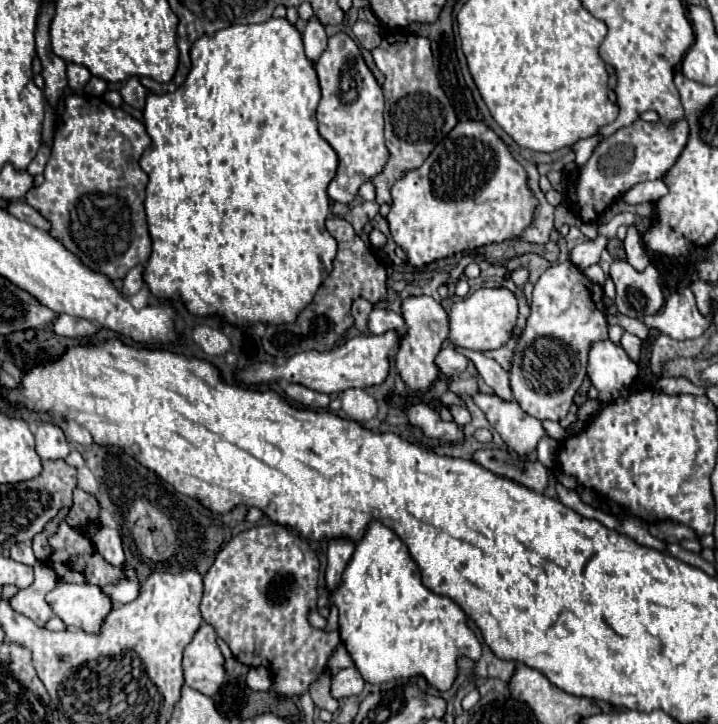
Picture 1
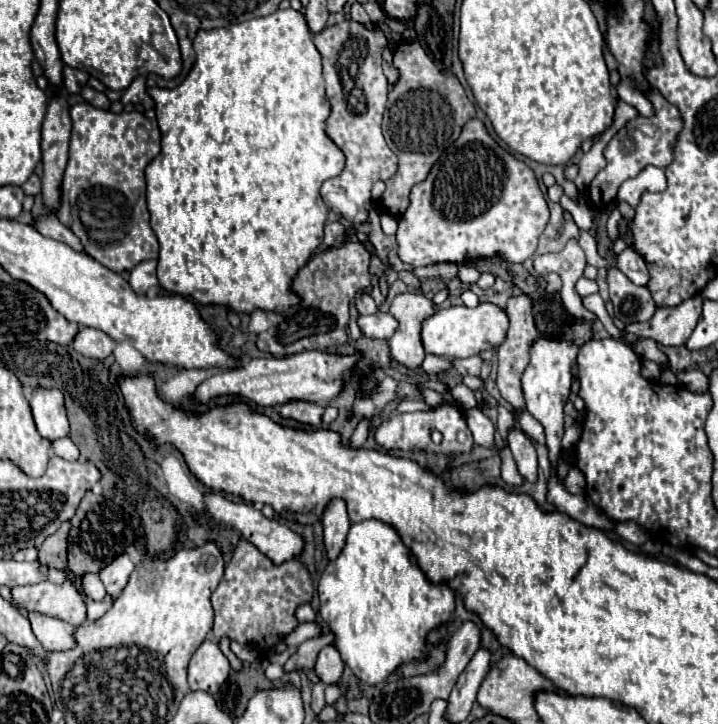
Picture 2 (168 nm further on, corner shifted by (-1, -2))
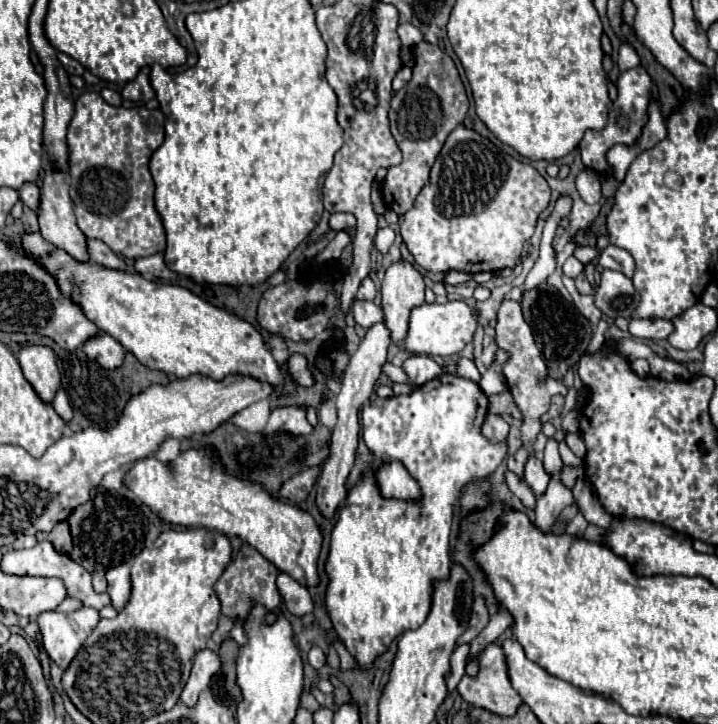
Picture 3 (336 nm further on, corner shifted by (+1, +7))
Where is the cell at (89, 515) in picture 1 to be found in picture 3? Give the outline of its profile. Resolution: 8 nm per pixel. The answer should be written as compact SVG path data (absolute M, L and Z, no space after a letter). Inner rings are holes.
M95 487L91 491L91 499L71 513L69 525L73 535L73 551L69 553L69 557L73 557L73 561L77 561L91 573L95 571L105 573L113 565L129 561L147 545L149 519L145 517L141 507L127 495L107 491L103 487Z

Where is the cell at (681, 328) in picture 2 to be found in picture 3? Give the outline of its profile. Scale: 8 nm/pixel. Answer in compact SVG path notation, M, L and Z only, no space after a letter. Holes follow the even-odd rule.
M631 319L629 333L639 339L667 339L673 333L673 323L667 319Z

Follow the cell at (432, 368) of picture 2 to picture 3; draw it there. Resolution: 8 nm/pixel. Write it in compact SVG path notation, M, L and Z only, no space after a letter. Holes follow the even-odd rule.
M411 355L403 363L403 371L407 373L409 383L417 385L417 387L431 381L433 377L439 377L443 373L443 369L429 355Z

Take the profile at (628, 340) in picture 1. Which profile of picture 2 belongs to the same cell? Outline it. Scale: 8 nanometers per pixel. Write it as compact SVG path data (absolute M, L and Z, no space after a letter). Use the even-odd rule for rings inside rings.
M591 294L591 296L587 296L587 298L583 298L583 306L587 308L587 310L591 310L593 314L597 314L597 318L603 322L603 326L605 326L605 330L609 332L609 336L611 338L617 338L617 340L623 340L623 336L625 336L625 332L623 330L619 330L615 324L613 324L613 320L611 320L611 316L607 314L607 310L605 310L605 304L603 304L603 298L599 296L599 294Z

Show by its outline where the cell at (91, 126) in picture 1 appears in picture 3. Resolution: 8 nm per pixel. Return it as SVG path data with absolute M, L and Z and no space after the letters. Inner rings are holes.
M95 91L83 93L75 101L75 115L69 123L67 143L69 143L69 181L71 181L69 197L73 201L77 225L89 239L103 241L111 251L115 251L125 259L137 259L165 251L165 229L155 209L153 199L155 185L149 171L149 159L159 149L165 137L163 125L165 117L159 109L151 111L147 107L137 109L113 107L105 103L103 97Z

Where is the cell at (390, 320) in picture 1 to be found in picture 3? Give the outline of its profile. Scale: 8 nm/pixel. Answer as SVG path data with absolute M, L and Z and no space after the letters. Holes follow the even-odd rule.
M355 301L353 303L353 319L357 325L369 329L375 323L381 323L385 319L381 307L377 307L373 301Z

